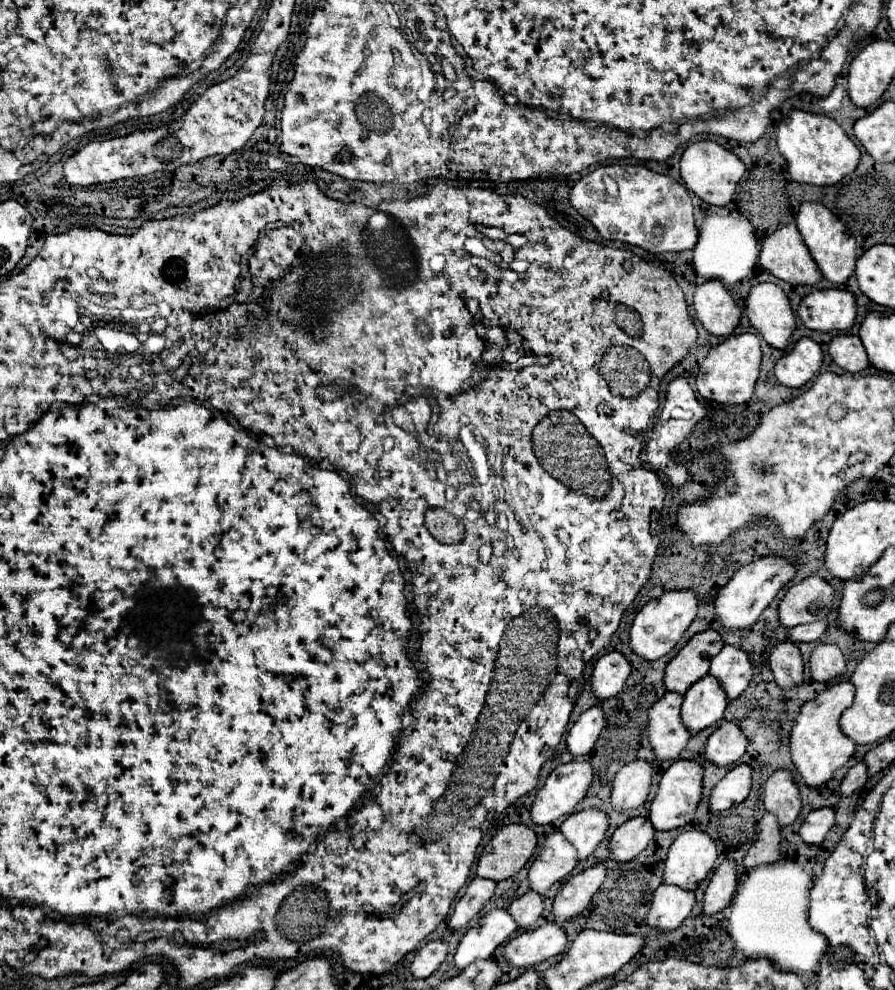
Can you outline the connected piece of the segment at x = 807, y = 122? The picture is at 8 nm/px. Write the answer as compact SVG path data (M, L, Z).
M790 110L778 124L778 152L788 162L788 174L794 182L830 186L854 172L860 162L858 146L844 134L844 130L824 114L804 110Z

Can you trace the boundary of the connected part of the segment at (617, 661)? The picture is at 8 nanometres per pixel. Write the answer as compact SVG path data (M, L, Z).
M618 652L604 654L602 658L596 660L594 670L592 670L592 680L590 680L592 694L598 700L616 696L622 690L630 670L632 670L630 662L622 654L618 654Z

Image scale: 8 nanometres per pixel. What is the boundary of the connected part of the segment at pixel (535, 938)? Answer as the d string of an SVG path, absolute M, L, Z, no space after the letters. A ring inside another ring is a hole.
M542 924L534 930L514 936L504 946L504 960L514 968L534 968L536 964L566 950L566 932L556 924Z

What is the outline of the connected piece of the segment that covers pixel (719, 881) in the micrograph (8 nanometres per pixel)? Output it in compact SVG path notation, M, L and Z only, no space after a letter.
M722 862L714 870L702 900L702 912L706 916L718 914L730 904L736 890L736 880L738 880L738 866L734 862Z

